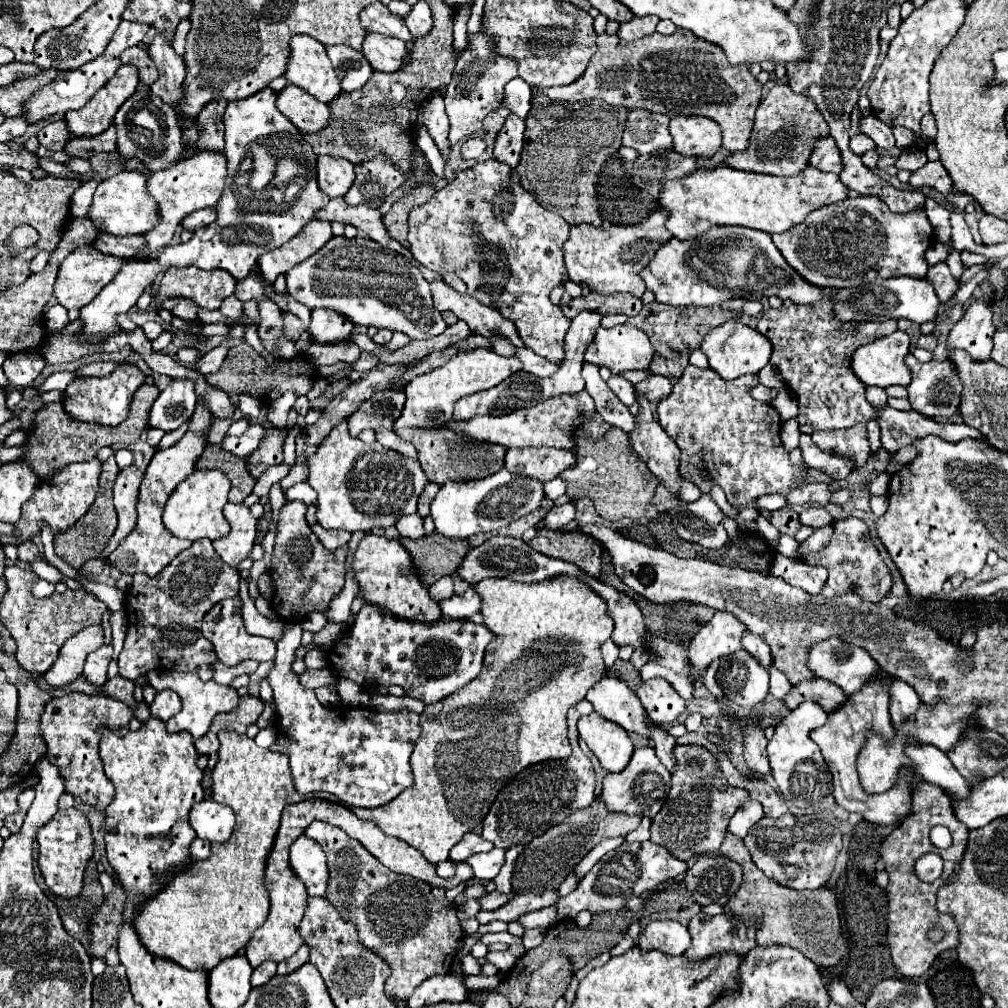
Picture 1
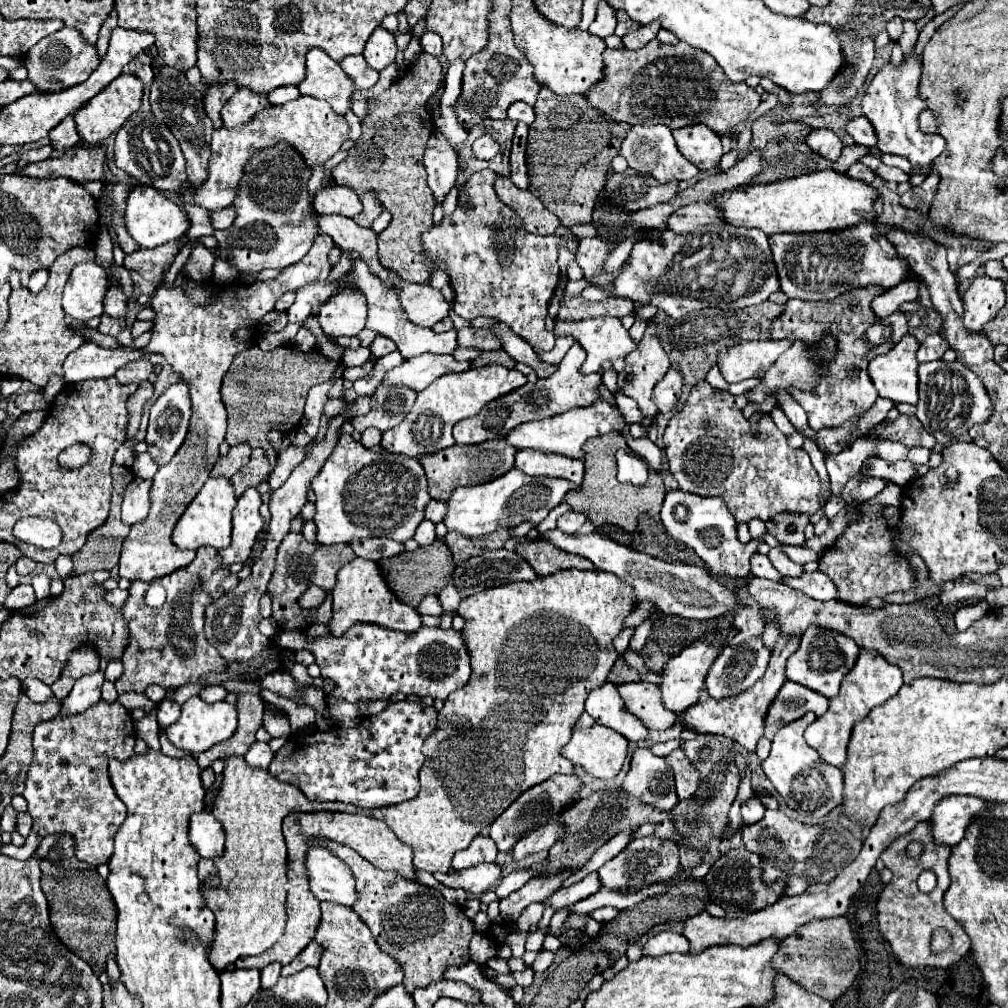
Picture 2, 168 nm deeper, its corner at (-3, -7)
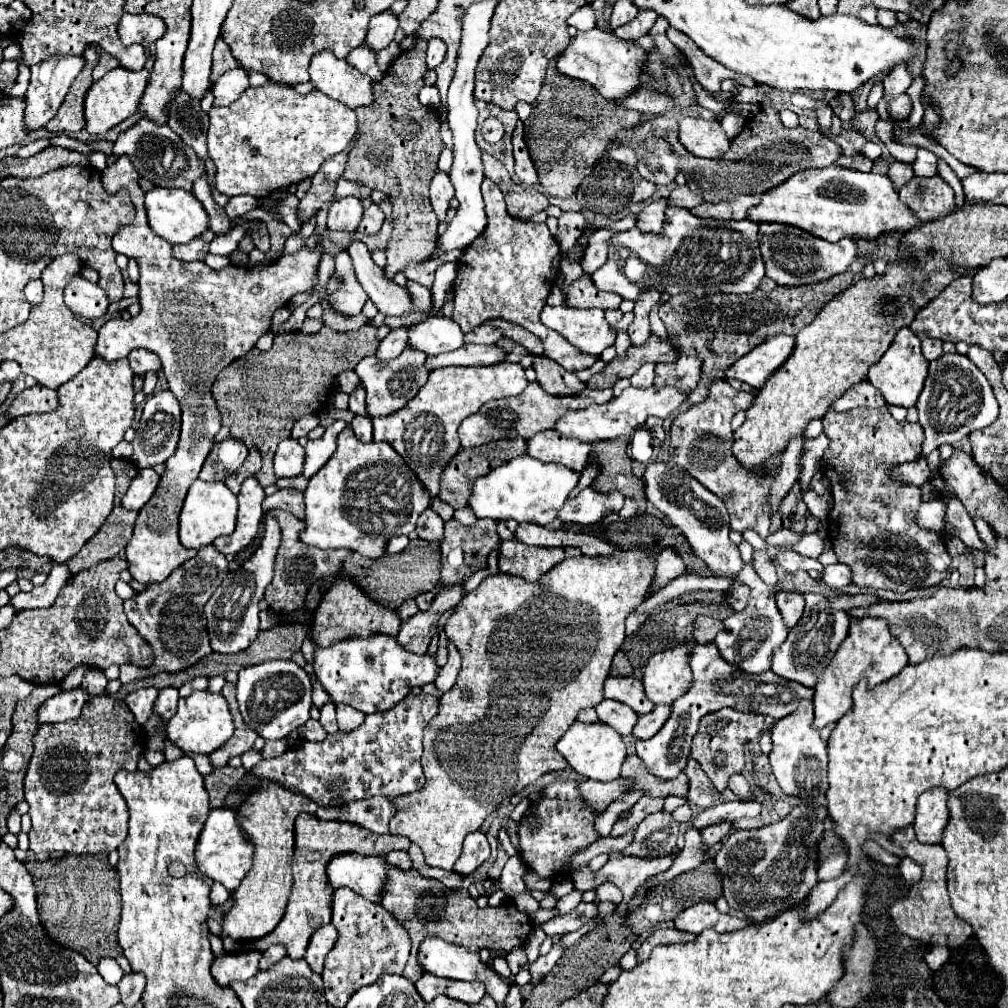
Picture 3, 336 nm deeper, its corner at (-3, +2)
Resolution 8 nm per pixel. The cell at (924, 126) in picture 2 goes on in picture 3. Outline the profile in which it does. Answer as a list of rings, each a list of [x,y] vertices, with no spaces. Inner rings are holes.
[[[903,93],[903,95],[899,95],[897,99],[893,99],[893,101],[891,101],[889,111],[891,111],[891,117],[893,117],[893,119],[897,119],[897,121],[903,121],[905,117],[909,117],[909,115],[911,115],[911,111],[913,111],[913,105],[911,105],[909,95],[907,95],[907,93]]]

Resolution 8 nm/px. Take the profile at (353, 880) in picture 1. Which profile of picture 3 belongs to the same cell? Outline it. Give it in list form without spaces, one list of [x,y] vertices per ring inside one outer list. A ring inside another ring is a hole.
[[[387,865],[387,879],[381,891],[381,905],[405,927],[411,939],[413,949],[403,971],[403,977],[411,983],[415,983],[423,975],[421,963],[417,961],[417,953],[419,945],[427,937],[441,937],[447,943],[465,947],[467,951],[479,951],[481,947],[489,951],[511,951],[517,945],[525,945],[527,935],[531,933],[529,917],[521,913],[513,903],[479,909],[467,889],[447,889],[445,885],[441,885],[441,881],[423,877],[415,869],[403,871],[395,865]]]

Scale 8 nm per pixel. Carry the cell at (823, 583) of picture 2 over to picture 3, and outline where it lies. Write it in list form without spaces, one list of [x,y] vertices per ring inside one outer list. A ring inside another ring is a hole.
[[[835,563],[835,565],[827,565],[825,571],[823,571],[823,577],[821,581],[833,589],[843,589],[851,583],[851,573],[849,573],[849,567],[847,565],[841,565],[841,563]]]

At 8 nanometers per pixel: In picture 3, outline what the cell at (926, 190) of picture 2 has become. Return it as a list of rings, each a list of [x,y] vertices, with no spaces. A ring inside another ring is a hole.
[[[913,177],[899,189],[899,201],[905,203],[921,221],[943,217],[955,209],[955,193],[941,177]]]

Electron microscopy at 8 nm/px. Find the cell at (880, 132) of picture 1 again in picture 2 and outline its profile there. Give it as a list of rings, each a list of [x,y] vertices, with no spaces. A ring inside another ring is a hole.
[[[857,116],[857,118],[849,120],[845,130],[855,140],[855,144],[861,144],[861,146],[875,146],[877,144],[875,130],[865,116]]]

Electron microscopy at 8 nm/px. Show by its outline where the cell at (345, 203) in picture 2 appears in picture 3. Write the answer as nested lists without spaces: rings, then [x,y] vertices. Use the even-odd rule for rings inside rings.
[[[343,197],[329,207],[327,227],[335,231],[355,231],[363,217],[363,203],[359,197]]]

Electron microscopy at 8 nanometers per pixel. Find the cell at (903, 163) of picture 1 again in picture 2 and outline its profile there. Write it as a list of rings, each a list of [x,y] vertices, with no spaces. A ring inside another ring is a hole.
[[[879,164],[877,166],[877,176],[881,176],[883,180],[887,180],[887,182],[905,182],[905,180],[909,180],[909,174],[905,174],[901,168],[893,168],[893,166],[885,166],[885,164]]]

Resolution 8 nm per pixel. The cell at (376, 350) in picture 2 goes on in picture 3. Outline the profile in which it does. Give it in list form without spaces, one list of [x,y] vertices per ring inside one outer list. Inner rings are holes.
[[[409,281],[407,289],[413,295],[413,311],[407,315],[401,315],[401,317],[385,317],[385,325],[389,327],[389,331],[397,331],[401,327],[409,327],[412,323],[429,319],[429,309],[433,305],[431,289],[427,289],[415,281]]]

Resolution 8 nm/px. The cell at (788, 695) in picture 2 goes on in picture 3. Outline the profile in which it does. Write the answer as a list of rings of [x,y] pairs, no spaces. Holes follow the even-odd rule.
[[[713,643],[695,645],[689,665],[693,669],[693,685],[685,695],[681,695],[673,703],[673,717],[669,717],[669,721],[663,725],[663,729],[655,737],[635,743],[637,757],[643,761],[647,771],[665,781],[675,779],[683,771],[685,761],[689,757],[691,739],[697,733],[697,725],[703,715],[719,711],[721,707],[733,707],[745,713],[769,715],[777,721],[793,713],[801,699],[813,699],[811,687],[787,681],[785,677],[777,677],[771,671],[761,675],[749,675],[749,673],[741,673],[739,669],[733,669],[729,663],[721,659]]]

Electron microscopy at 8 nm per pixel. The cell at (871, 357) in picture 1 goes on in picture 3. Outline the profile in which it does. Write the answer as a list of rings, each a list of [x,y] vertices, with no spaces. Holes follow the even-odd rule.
[[[903,327],[897,331],[895,339],[891,341],[891,345],[883,353],[883,357],[869,367],[867,381],[881,391],[881,395],[885,397],[887,403],[903,405],[909,409],[917,403],[917,397],[923,389],[923,381],[927,377],[927,365],[929,365],[929,361],[925,361],[923,353],[921,353],[919,337],[915,337],[915,333],[909,327]]]

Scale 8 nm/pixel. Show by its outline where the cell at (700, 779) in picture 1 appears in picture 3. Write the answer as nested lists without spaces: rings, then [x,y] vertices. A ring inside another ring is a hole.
[[[723,707],[721,711],[709,713],[699,721],[699,731],[695,733],[693,743],[691,743],[691,757],[701,761],[705,773],[711,777],[719,793],[727,789],[731,775],[737,775],[743,771],[743,765],[745,765],[743,743],[761,735],[763,719],[765,717],[755,715],[755,713],[739,713],[731,707]]]

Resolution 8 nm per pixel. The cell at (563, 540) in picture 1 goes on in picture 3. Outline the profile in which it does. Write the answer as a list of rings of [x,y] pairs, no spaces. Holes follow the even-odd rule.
[[[503,541],[499,551],[499,571],[537,581],[553,565],[567,557],[581,557],[577,547],[533,547],[521,541]]]

